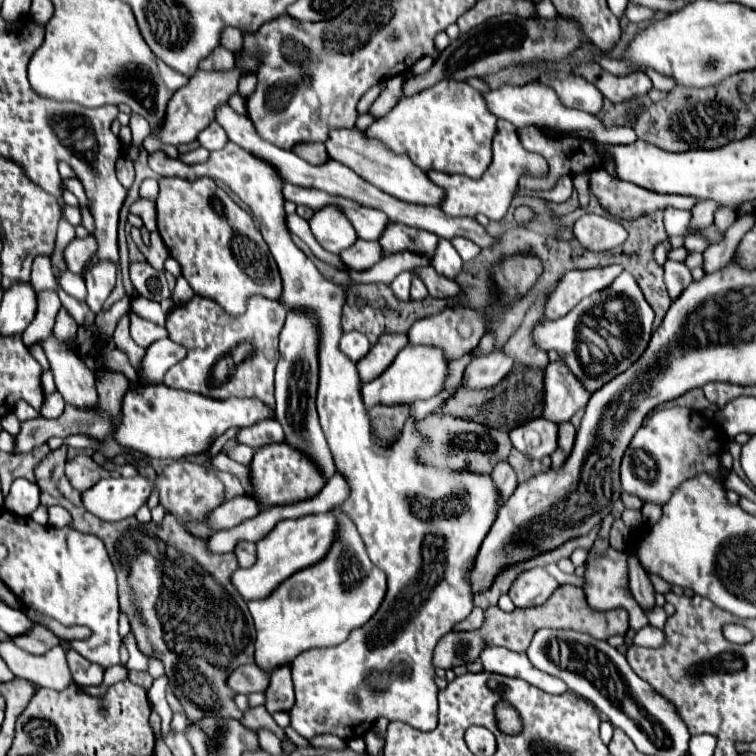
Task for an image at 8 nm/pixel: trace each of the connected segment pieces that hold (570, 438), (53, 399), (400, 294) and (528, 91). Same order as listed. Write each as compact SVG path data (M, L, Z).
M560 423L558 425L558 449L552 455L552 469L558 469L558 467L562 467L562 463L566 463L572 447L574 447L574 439L576 439L574 425L572 423Z
M54 391L45 397L40 414L48 419L56 419L56 417L60 417L60 413L64 411L64 408L64 399L62 399L62 396L58 391Z
M405 271L400 273L393 281L390 283L390 289L394 291L394 297L404 301L404 303L410 303L412 297L410 297L411 280L413 274L410 271Z
M538 81L534 83L526 83L522 87L510 87L504 85L500 89L494 89L490 93L484 95L488 101L488 107L494 115L498 115L500 119L510 121L516 127L526 127L526 125L544 125L548 129L558 129L564 133L574 133L574 131L590 131L594 135L594 139L598 143L616 143L616 145L628 145L636 141L636 133L632 127L626 125L612 125L606 127L596 115L586 113L586 111L578 111L578 109L570 109L566 107L554 89L550 89L548 85L542 85Z

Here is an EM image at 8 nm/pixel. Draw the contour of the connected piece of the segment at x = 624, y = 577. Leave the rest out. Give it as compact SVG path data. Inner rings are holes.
M612 547L608 549L608 553L600 559L590 559L588 557L588 569L584 573L586 577L586 601L590 607L594 609L600 609L600 611L608 611L608 609L614 609L614 607L622 607L630 613L630 627L634 631L642 629L644 627L644 615L642 615L642 609L638 607L638 603L632 599L630 591L628 591L628 567L626 567L626 551L614 551Z

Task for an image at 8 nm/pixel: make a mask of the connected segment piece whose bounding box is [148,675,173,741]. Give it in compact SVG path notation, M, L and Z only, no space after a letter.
M162 675L153 681L152 687L148 693L148 700L150 701L151 708L155 710L161 717L161 732L156 741L164 741L164 737L170 731L170 723L173 712L171 711L166 700L166 686L168 686L168 677Z

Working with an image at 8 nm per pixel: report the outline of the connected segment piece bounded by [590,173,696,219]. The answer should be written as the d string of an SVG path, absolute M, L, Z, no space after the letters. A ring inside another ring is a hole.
M590 173L590 191L604 211L616 219L636 219L656 209L692 209L696 199L680 195L660 195L638 185L620 181L610 173Z

